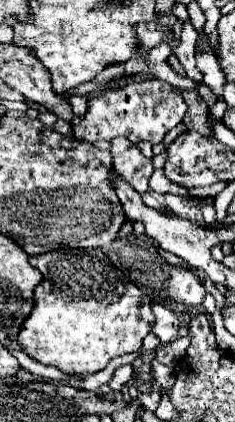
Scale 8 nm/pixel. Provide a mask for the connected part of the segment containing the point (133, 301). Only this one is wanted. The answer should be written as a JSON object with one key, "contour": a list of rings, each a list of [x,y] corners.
{"contour":[[[61,248],[61,250],[53,250],[53,252],[47,252],[47,254],[41,254],[41,256],[33,256],[31,260],[31,266],[39,268],[43,272],[43,282],[35,288],[35,306],[33,306],[33,312],[29,314],[29,318],[23,322],[21,326],[21,332],[19,332],[19,346],[23,350],[23,354],[27,354],[29,358],[45,364],[45,366],[55,366],[59,368],[61,372],[67,372],[67,374],[95,374],[99,370],[103,370],[115,356],[123,356],[123,354],[129,354],[129,352],[139,352],[141,350],[141,340],[151,332],[151,326],[153,326],[153,312],[151,312],[151,298],[143,296],[143,292],[123,274],[119,272],[119,268],[115,268],[109,260],[109,256],[101,250],[101,248]]]}

